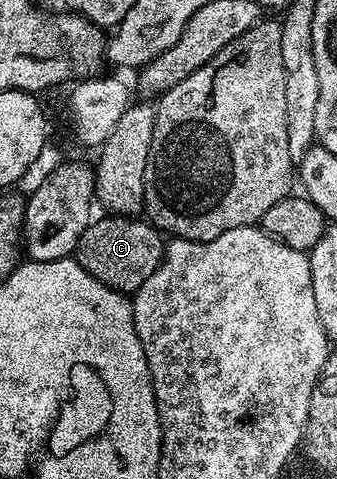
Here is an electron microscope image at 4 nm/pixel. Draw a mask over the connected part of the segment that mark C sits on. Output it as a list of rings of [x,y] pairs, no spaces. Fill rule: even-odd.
[[[104,214],[93,219],[86,230],[82,230],[82,238],[78,238],[78,246],[74,259],[98,282],[116,292],[135,294],[140,289],[142,282],[158,270],[164,260],[166,247],[165,237],[159,228],[148,223],[144,218],[130,216],[117,216]]]

